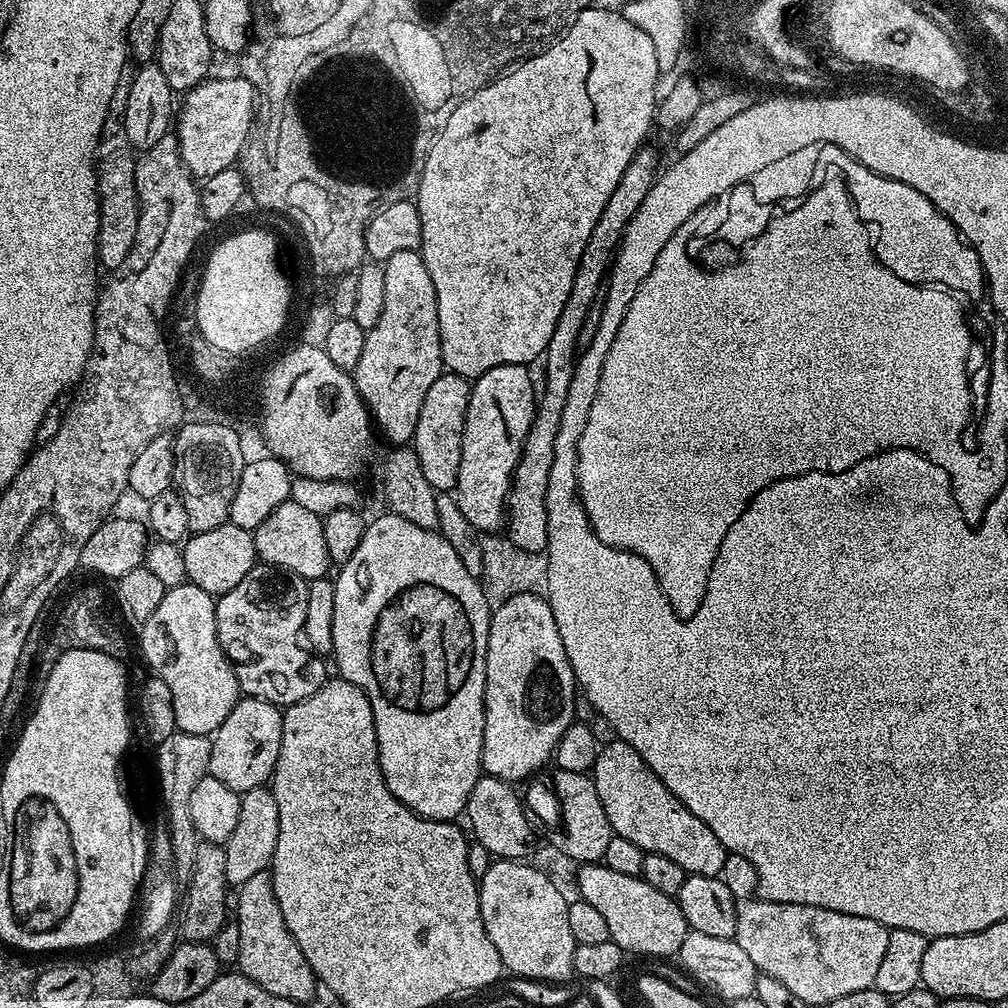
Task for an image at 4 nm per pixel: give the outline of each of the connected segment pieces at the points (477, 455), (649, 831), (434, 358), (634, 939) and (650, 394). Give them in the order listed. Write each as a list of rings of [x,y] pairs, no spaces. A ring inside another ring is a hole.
[[[522,364],[494,366],[494,370],[486,370],[486,374],[475,377],[472,384],[462,434],[462,462],[458,466],[454,495],[458,510],[462,510],[466,522],[480,534],[494,531],[499,524],[501,527],[506,516],[512,475],[520,461],[536,409],[537,393],[534,388],[532,392],[528,371]]]
[[[619,738],[603,745],[590,775],[615,835],[634,842],[634,846],[646,854],[653,852],[671,858],[693,876],[719,876],[729,855],[722,842],[718,842],[714,830],[710,830],[702,818],[694,818],[694,814],[666,790],[658,774],[642,762],[642,754],[638,754],[634,746]]]
[[[401,250],[383,261],[386,274],[386,298],[382,318],[367,329],[366,346],[354,373],[356,389],[372,413],[375,427],[389,440],[389,445],[404,446],[411,441],[418,426],[418,413],[426,390],[445,371],[438,326],[438,302],[434,282],[426,262],[417,250]]]
[[[603,863],[582,864],[575,869],[579,899],[590,902],[604,915],[610,929],[610,940],[623,948],[625,953],[637,952],[640,956],[675,957],[682,946],[682,938],[690,931],[679,903],[673,897],[654,890],[643,876],[617,874]]]
[[[824,180],[824,188],[820,188],[820,192],[812,192],[812,196],[808,196],[808,200],[804,200],[804,204],[800,204],[800,208],[796,208],[796,212],[792,212],[792,208],[788,208],[788,212],[776,212],[776,232],[768,232],[768,236],[764,236],[764,248],[748,248],[748,252],[756,252],[756,256],[748,256],[748,260],[744,260],[744,264],[740,264],[740,268],[728,268],[728,272],[720,272],[720,276],[704,276],[704,272],[700,272],[700,268],[692,268],[692,264],[688,264],[688,256],[684,256],[684,244],[688,244],[688,236],[692,236],[692,232],[696,232],[696,236],[704,236],[704,232],[708,232],[708,204],[698,209],[690,218],[686,218],[686,222],[682,222],[682,226],[678,226],[678,230],[674,230],[670,242],[666,242],[666,246],[662,246],[662,254],[658,254],[658,258],[654,258],[654,270],[650,270],[650,274],[646,274],[646,282],[642,282],[642,286],[638,286],[638,294],[634,294],[634,302],[630,302],[630,310],[626,310],[626,318],[622,318],[622,326],[618,326],[618,335],[615,336],[614,342],[610,346],[610,354],[606,354],[606,362],[602,366],[602,379],[598,382],[598,394],[594,398],[594,406],[590,406],[590,418],[586,422],[586,430],[582,430],[582,438],[578,440],[576,447],[576,487],[588,520],[592,523],[594,534],[598,534],[598,538],[602,538],[602,542],[606,546],[621,548],[641,556],[654,570],[660,589],[666,594],[673,610],[682,618],[690,618],[700,609],[702,602],[707,597],[708,579],[714,575],[722,538],[726,538],[726,534],[730,534],[730,526],[734,526],[734,522],[738,522],[738,518],[743,512],[748,511],[749,502],[763,488],[770,488],[774,482],[779,480],[799,476],[801,472],[850,470],[850,466],[879,452],[885,452],[891,448],[909,448],[927,456],[930,462],[934,462],[938,466],[942,466],[942,470],[946,470],[952,483],[952,493],[957,500],[958,510],[962,514],[967,513],[968,504],[964,501],[964,484],[960,479],[963,478],[964,472],[969,472],[968,488],[970,491],[976,492],[980,488],[981,473],[973,470],[977,449],[972,446],[964,448],[964,439],[968,436],[968,423],[972,420],[972,388],[968,385],[968,351],[972,348],[972,336],[968,333],[968,324],[964,321],[963,310],[960,309],[961,301],[953,293],[943,288],[906,282],[890,270],[886,270],[886,266],[882,266],[882,262],[873,254],[868,243],[868,225],[858,218],[852,199],[848,196],[848,187],[844,185],[844,180]],[[780,216],[788,216],[788,220],[784,220],[784,224],[780,224]]]

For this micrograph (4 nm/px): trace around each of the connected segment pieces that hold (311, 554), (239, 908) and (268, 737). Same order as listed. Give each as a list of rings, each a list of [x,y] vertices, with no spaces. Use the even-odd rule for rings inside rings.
[[[291,498],[282,502],[262,526],[254,530],[256,538],[256,555],[261,561],[273,564],[276,568],[285,568],[288,572],[293,572],[293,577],[305,582],[320,580],[330,569],[328,551],[326,550],[326,538],[322,535],[324,522],[321,517],[310,513],[305,507]]]
[[[271,871],[257,872],[239,885],[237,892],[238,900],[234,902],[234,922],[238,926],[237,971],[275,997],[294,1001],[298,1006],[312,1001],[318,981],[298,942],[286,929],[282,910],[274,896]]]
[[[241,698],[237,700],[234,710],[226,714],[226,722],[222,722],[212,736],[208,775],[218,778],[218,782],[226,782],[230,790],[241,794],[263,788],[271,781],[281,746],[281,709],[265,700]]]

